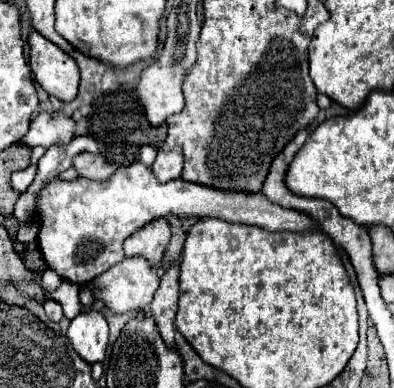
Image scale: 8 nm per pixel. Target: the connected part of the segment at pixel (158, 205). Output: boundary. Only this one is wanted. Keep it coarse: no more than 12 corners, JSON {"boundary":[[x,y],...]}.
{"boundary":[[133,162],[53,178],[31,222],[49,270],[85,284],[157,216],[317,230],[261,192],[159,182]]}

